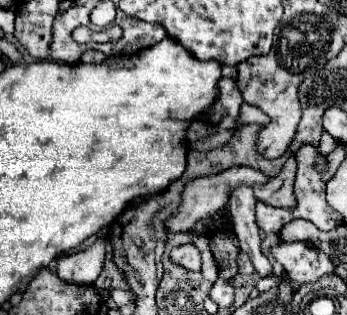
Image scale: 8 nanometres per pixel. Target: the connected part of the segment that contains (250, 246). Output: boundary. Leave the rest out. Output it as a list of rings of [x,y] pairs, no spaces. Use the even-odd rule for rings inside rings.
[[[240,184],[238,188],[234,188],[230,192],[228,204],[226,204],[226,208],[232,216],[234,234],[240,238],[240,248],[244,252],[248,252],[248,256],[250,256],[254,268],[260,272],[260,276],[266,276],[266,274],[270,274],[272,266],[260,250],[260,230],[254,220],[254,206],[256,206],[256,198],[252,194],[252,188],[246,184]]]

